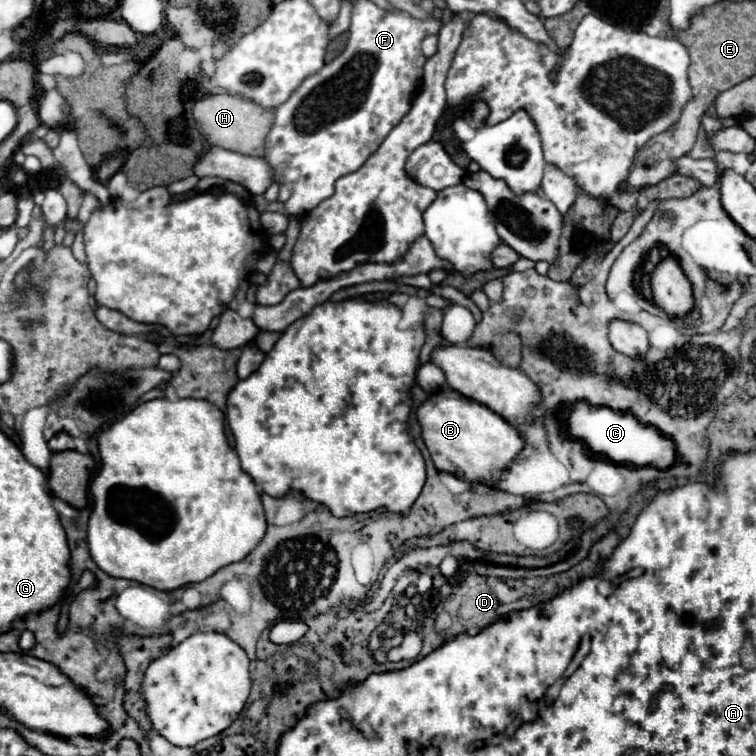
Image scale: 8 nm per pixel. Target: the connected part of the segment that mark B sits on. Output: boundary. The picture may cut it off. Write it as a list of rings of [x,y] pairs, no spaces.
[[[454,391],[434,393],[416,411],[416,417],[422,425],[422,437],[436,469],[452,473],[470,485],[494,487],[494,483],[498,483],[502,473],[524,449],[524,439],[516,427],[506,423],[492,409],[486,409],[486,405],[478,405]]]

